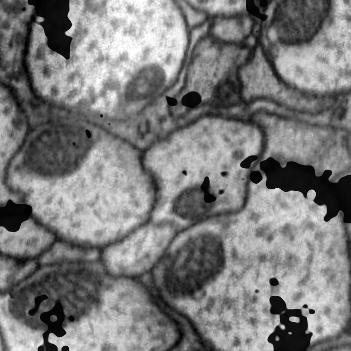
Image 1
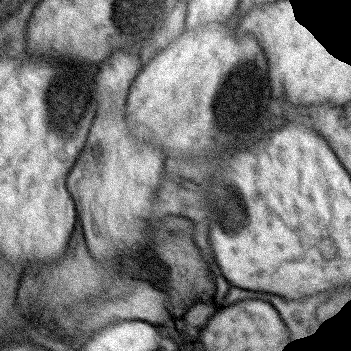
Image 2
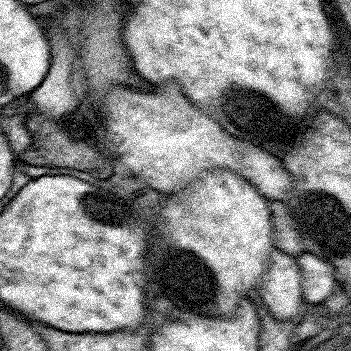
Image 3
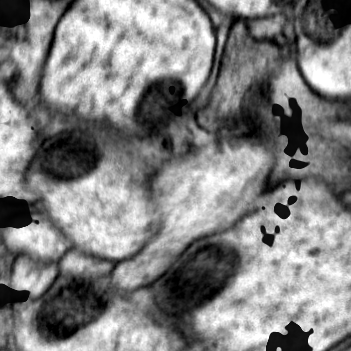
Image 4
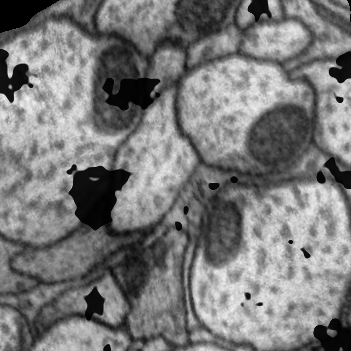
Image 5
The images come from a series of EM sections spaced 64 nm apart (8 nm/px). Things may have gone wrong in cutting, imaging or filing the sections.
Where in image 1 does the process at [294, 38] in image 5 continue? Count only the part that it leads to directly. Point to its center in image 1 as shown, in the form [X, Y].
[17, 237]

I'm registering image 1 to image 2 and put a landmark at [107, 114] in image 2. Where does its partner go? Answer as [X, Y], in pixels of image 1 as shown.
[158, 232]

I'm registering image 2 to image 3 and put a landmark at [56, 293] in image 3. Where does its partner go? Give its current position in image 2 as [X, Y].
[327, 213]

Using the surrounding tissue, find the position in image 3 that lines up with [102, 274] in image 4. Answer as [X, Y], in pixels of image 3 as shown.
[288, 208]

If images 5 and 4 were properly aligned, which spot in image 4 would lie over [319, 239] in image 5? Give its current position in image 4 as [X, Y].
[79, 59]

